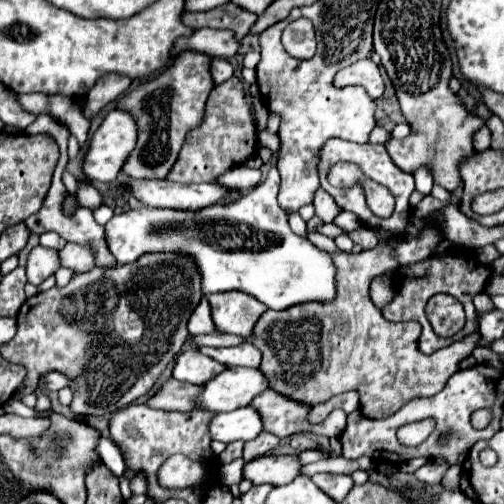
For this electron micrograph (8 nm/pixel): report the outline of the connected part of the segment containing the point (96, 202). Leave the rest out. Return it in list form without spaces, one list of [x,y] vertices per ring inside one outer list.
[[[79,186],[79,190],[77,190],[77,202],[83,208],[95,210],[95,208],[99,208],[103,204],[103,198],[97,192],[97,188],[93,188],[93,186]]]

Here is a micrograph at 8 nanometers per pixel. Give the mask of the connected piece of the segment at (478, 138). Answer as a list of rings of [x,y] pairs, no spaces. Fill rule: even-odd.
[[[481,126],[475,136],[473,136],[473,148],[481,150],[481,148],[489,148],[489,128]]]

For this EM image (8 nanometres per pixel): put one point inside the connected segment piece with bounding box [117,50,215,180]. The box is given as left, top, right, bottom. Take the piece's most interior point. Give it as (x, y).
(166, 108)

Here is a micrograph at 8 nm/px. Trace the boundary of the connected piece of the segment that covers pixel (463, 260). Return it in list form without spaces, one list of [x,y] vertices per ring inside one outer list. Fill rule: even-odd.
[[[459,248],[449,250],[449,252],[443,254],[443,256],[429,256],[427,260],[417,262],[417,264],[399,266],[397,272],[395,272],[395,276],[399,278],[399,280],[395,280],[395,284],[397,284],[395,296],[393,296],[393,300],[391,300],[389,304],[383,306],[381,314],[383,314],[383,318],[387,318],[387,320],[391,320],[391,322],[417,320],[417,322],[423,326],[423,334],[421,334],[421,340],[419,340],[419,350],[423,350],[425,354],[431,354],[431,352],[435,352],[435,350],[439,350],[439,348],[445,348],[445,346],[461,340],[463,336],[467,336],[467,334],[471,334],[471,332],[475,332],[475,330],[479,328],[477,322],[475,322],[473,296],[485,290],[485,284],[487,284],[487,280],[489,280],[489,276],[491,276],[491,272],[489,272],[487,266],[485,266],[485,276],[481,276],[481,268],[483,268],[483,266],[479,264],[479,260],[475,258],[473,252],[467,254],[465,250],[461,252]],[[467,256],[469,256],[469,262],[467,262]],[[439,292],[453,294],[453,296],[459,298],[461,304],[465,306],[467,320],[465,320],[463,330],[459,330],[459,334],[455,334],[455,336],[447,336],[447,338],[437,336],[437,334],[433,332],[427,316],[425,316],[425,304],[427,304],[427,300],[429,300],[433,294],[439,294]]]

